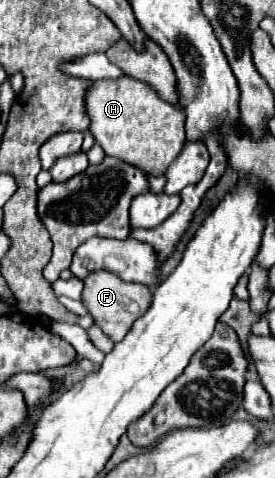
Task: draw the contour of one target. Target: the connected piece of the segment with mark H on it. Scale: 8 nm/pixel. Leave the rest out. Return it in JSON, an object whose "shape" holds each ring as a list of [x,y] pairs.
{"shape":[[[132,77],[116,81],[92,81],[88,89],[86,109],[90,117],[88,131],[106,155],[136,165],[148,175],[164,175],[164,169],[178,157],[186,143],[184,113],[172,103],[160,99],[154,89]]]}

